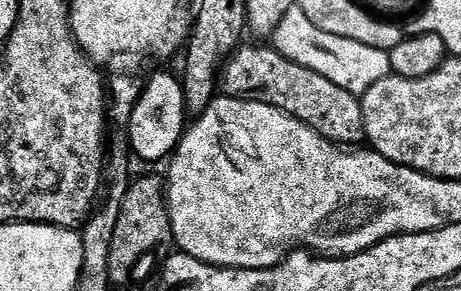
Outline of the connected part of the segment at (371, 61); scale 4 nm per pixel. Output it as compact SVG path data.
M287 16L275 30L272 44L282 57L290 61L293 61L296 56L302 56L306 62L314 66L314 73L324 75L343 93L351 97L354 95L355 98L366 94L368 88L375 86L379 80L391 73L390 55L387 51L368 49L364 45L344 41L330 33L318 31L314 25L301 16Z

